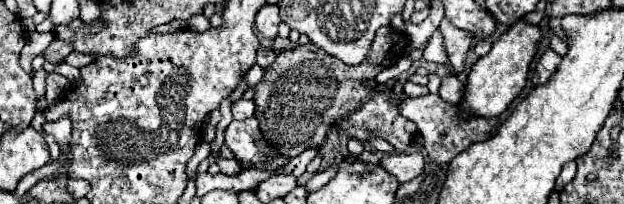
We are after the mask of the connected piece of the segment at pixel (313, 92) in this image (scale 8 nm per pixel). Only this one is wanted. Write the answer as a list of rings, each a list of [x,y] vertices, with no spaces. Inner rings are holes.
[[[383,26],[375,34],[369,58],[355,68],[335,62],[333,56],[325,54],[325,50],[317,48],[313,42],[279,52],[275,62],[265,70],[263,80],[255,86],[255,118],[261,124],[261,132],[281,150],[281,154],[297,156],[307,148],[321,146],[327,130],[337,118],[347,118],[347,114],[359,108],[369,94],[375,94],[375,76],[403,58],[407,46],[409,38],[405,32]],[[363,80],[367,80],[367,84],[361,84]]]

